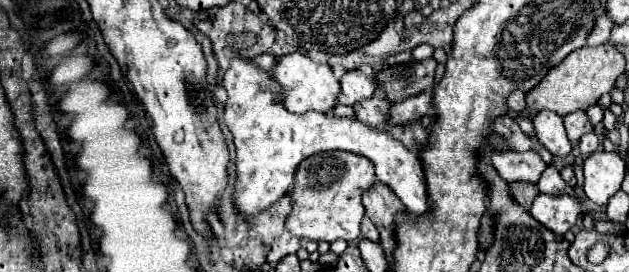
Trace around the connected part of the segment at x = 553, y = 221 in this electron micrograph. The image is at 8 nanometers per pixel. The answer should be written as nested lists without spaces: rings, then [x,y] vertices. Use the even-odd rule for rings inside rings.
[[[566,192],[562,194],[538,194],[530,208],[530,214],[548,226],[554,234],[562,236],[574,228],[582,208]]]

